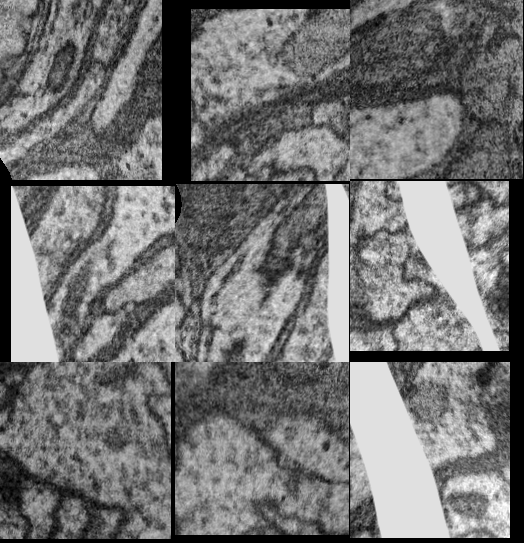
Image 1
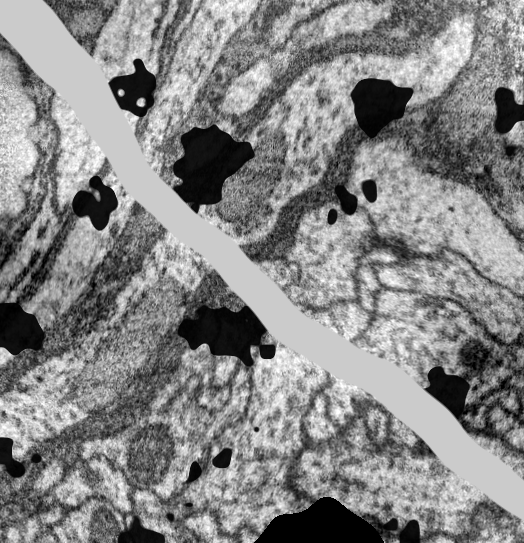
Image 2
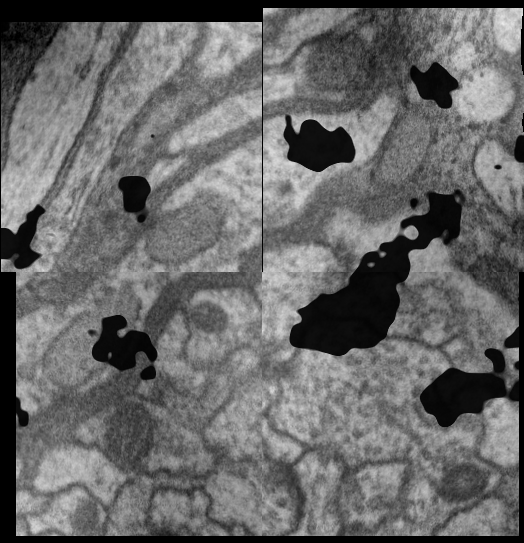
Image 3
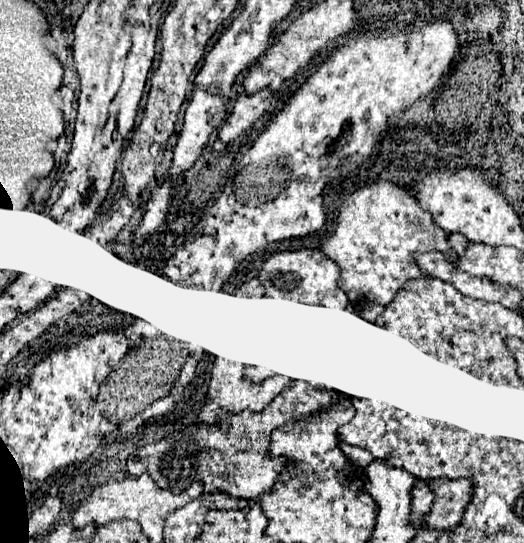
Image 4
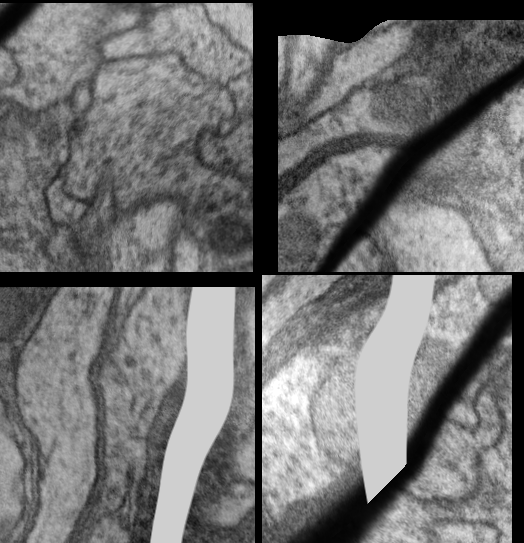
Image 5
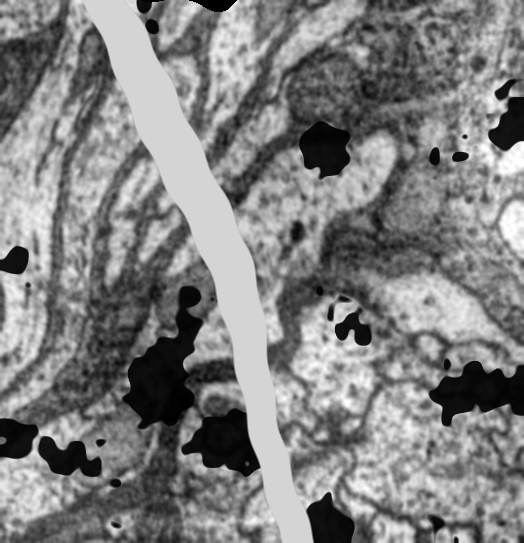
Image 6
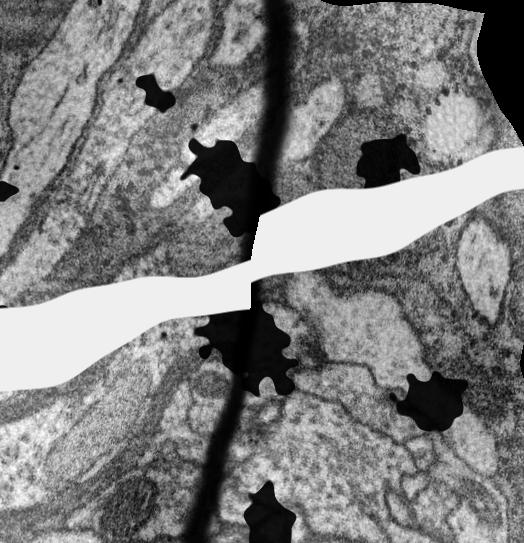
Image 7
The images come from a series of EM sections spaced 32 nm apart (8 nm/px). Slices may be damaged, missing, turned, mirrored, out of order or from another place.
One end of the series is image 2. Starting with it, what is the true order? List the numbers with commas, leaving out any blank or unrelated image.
2, 5, 7, 3, 6, 4, 1

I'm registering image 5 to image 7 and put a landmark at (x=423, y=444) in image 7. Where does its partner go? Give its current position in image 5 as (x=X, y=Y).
(x=243, y=82)

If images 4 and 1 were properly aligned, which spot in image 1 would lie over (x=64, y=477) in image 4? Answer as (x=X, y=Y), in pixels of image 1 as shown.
(x=238, y=121)

